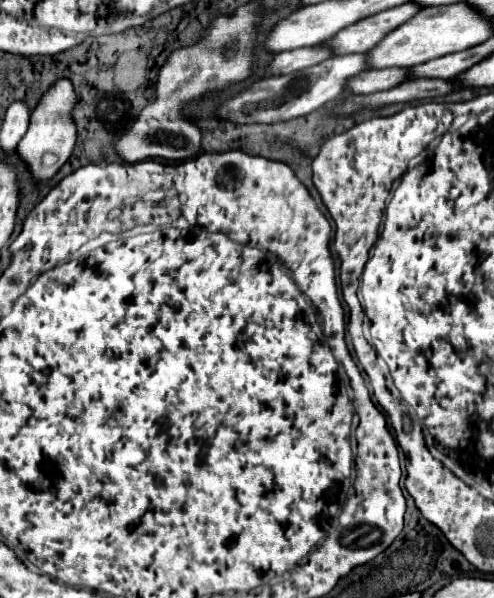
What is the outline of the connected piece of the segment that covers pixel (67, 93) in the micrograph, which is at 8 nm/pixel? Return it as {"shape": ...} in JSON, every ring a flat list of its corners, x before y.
{"shape":[[60,79,56,85,52,85,52,91,44,95,40,107,36,107,36,111,30,117,30,127,22,141,18,143,18,155,28,165,34,183,50,181,72,155,76,143,76,125,70,117,70,111,74,107,74,101,76,95,72,83,68,79]]}

